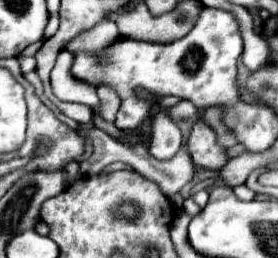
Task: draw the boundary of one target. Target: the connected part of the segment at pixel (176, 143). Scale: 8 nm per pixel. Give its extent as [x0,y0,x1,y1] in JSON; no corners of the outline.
[150,114,182,158]

